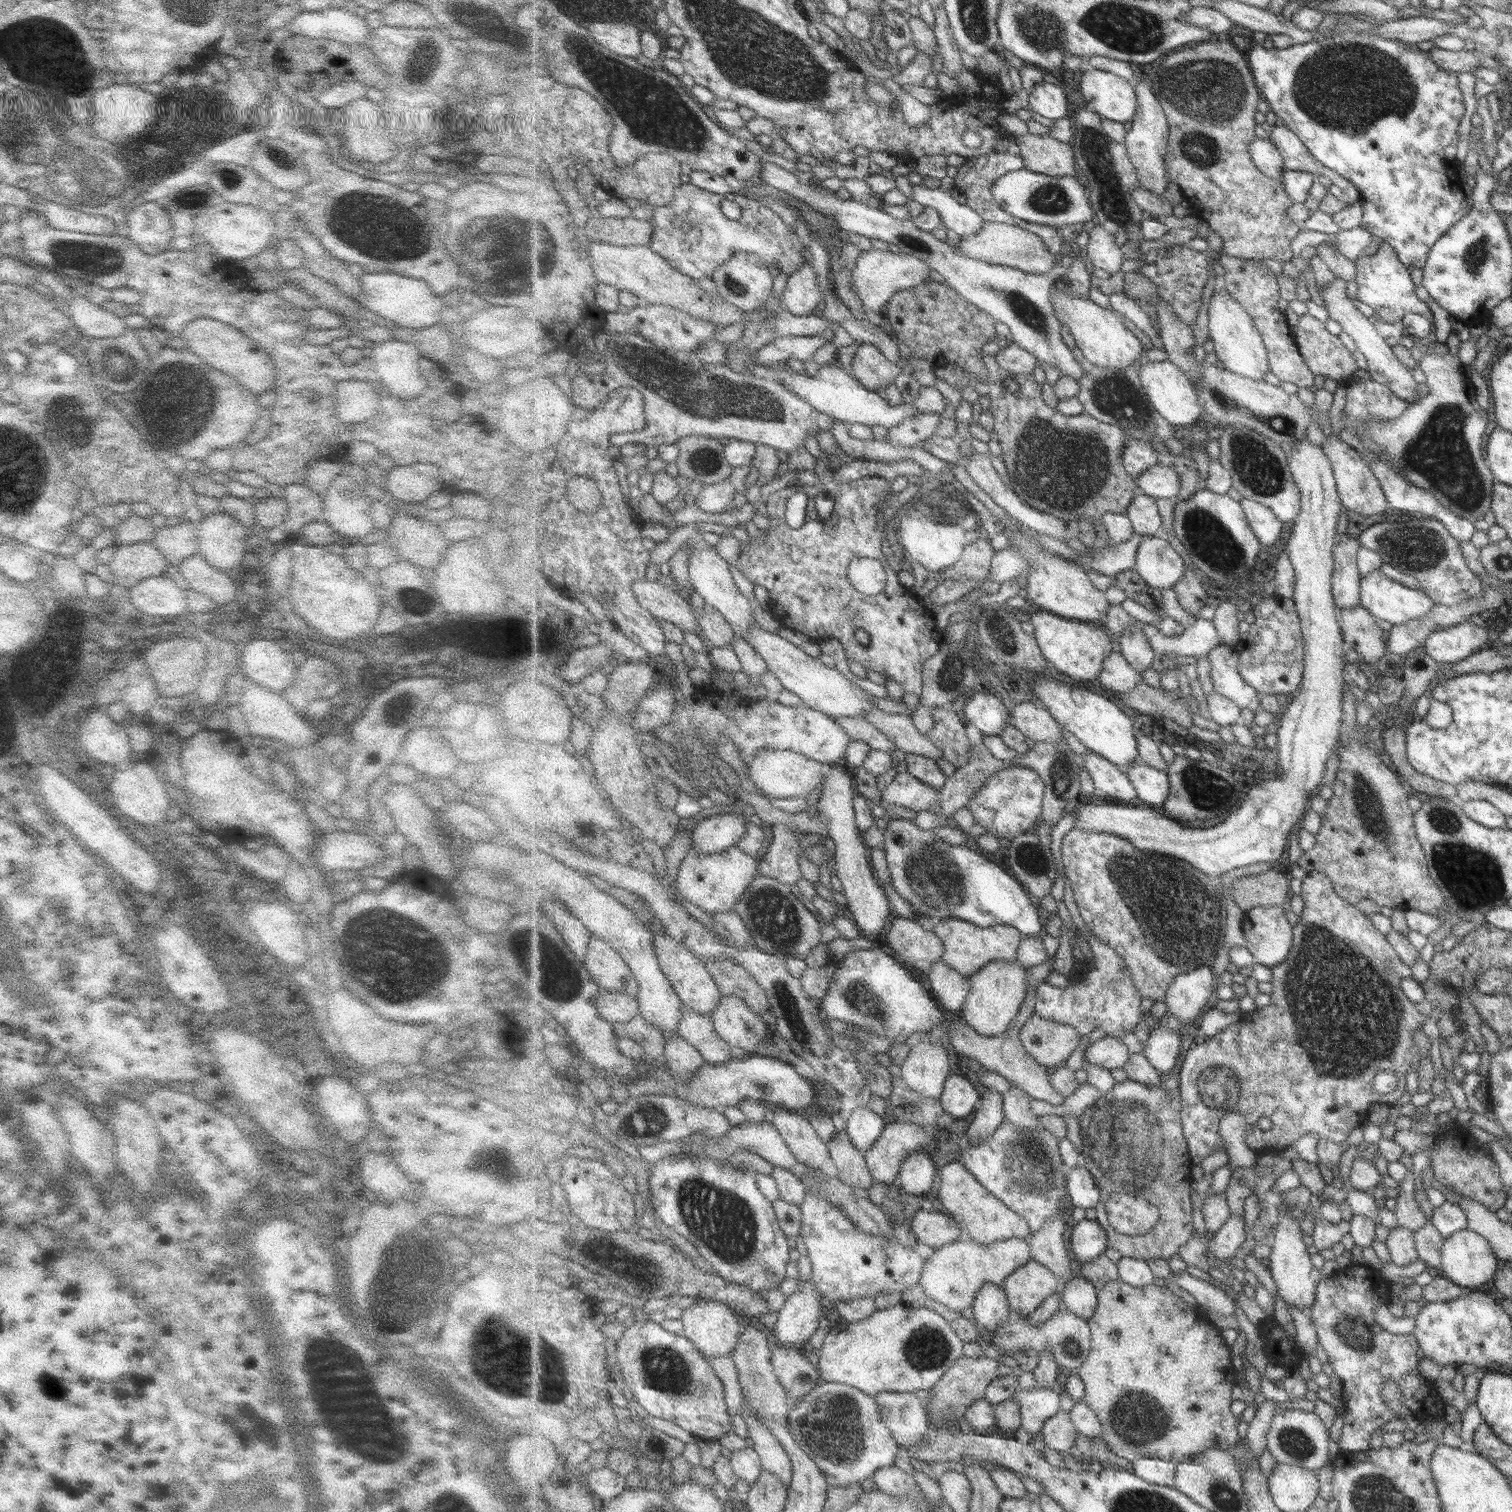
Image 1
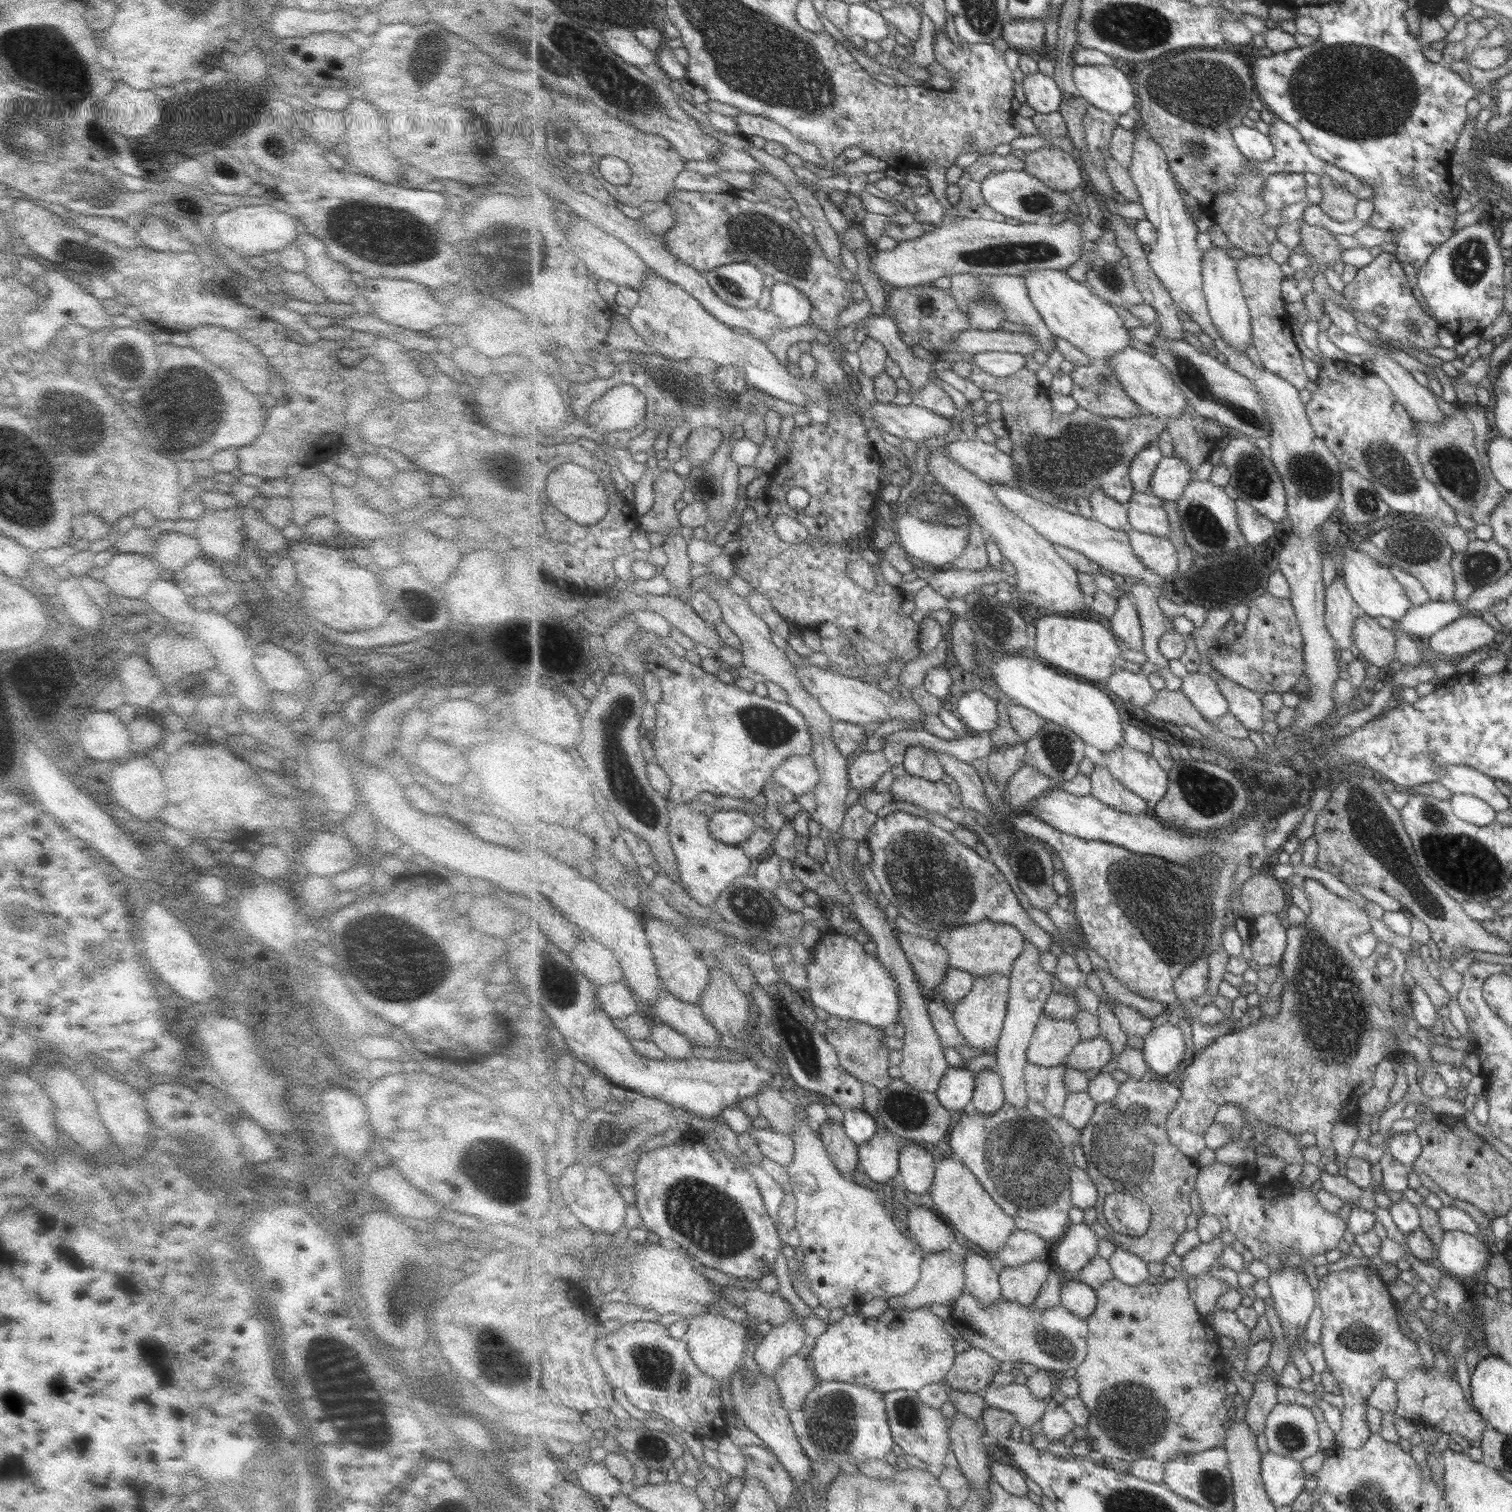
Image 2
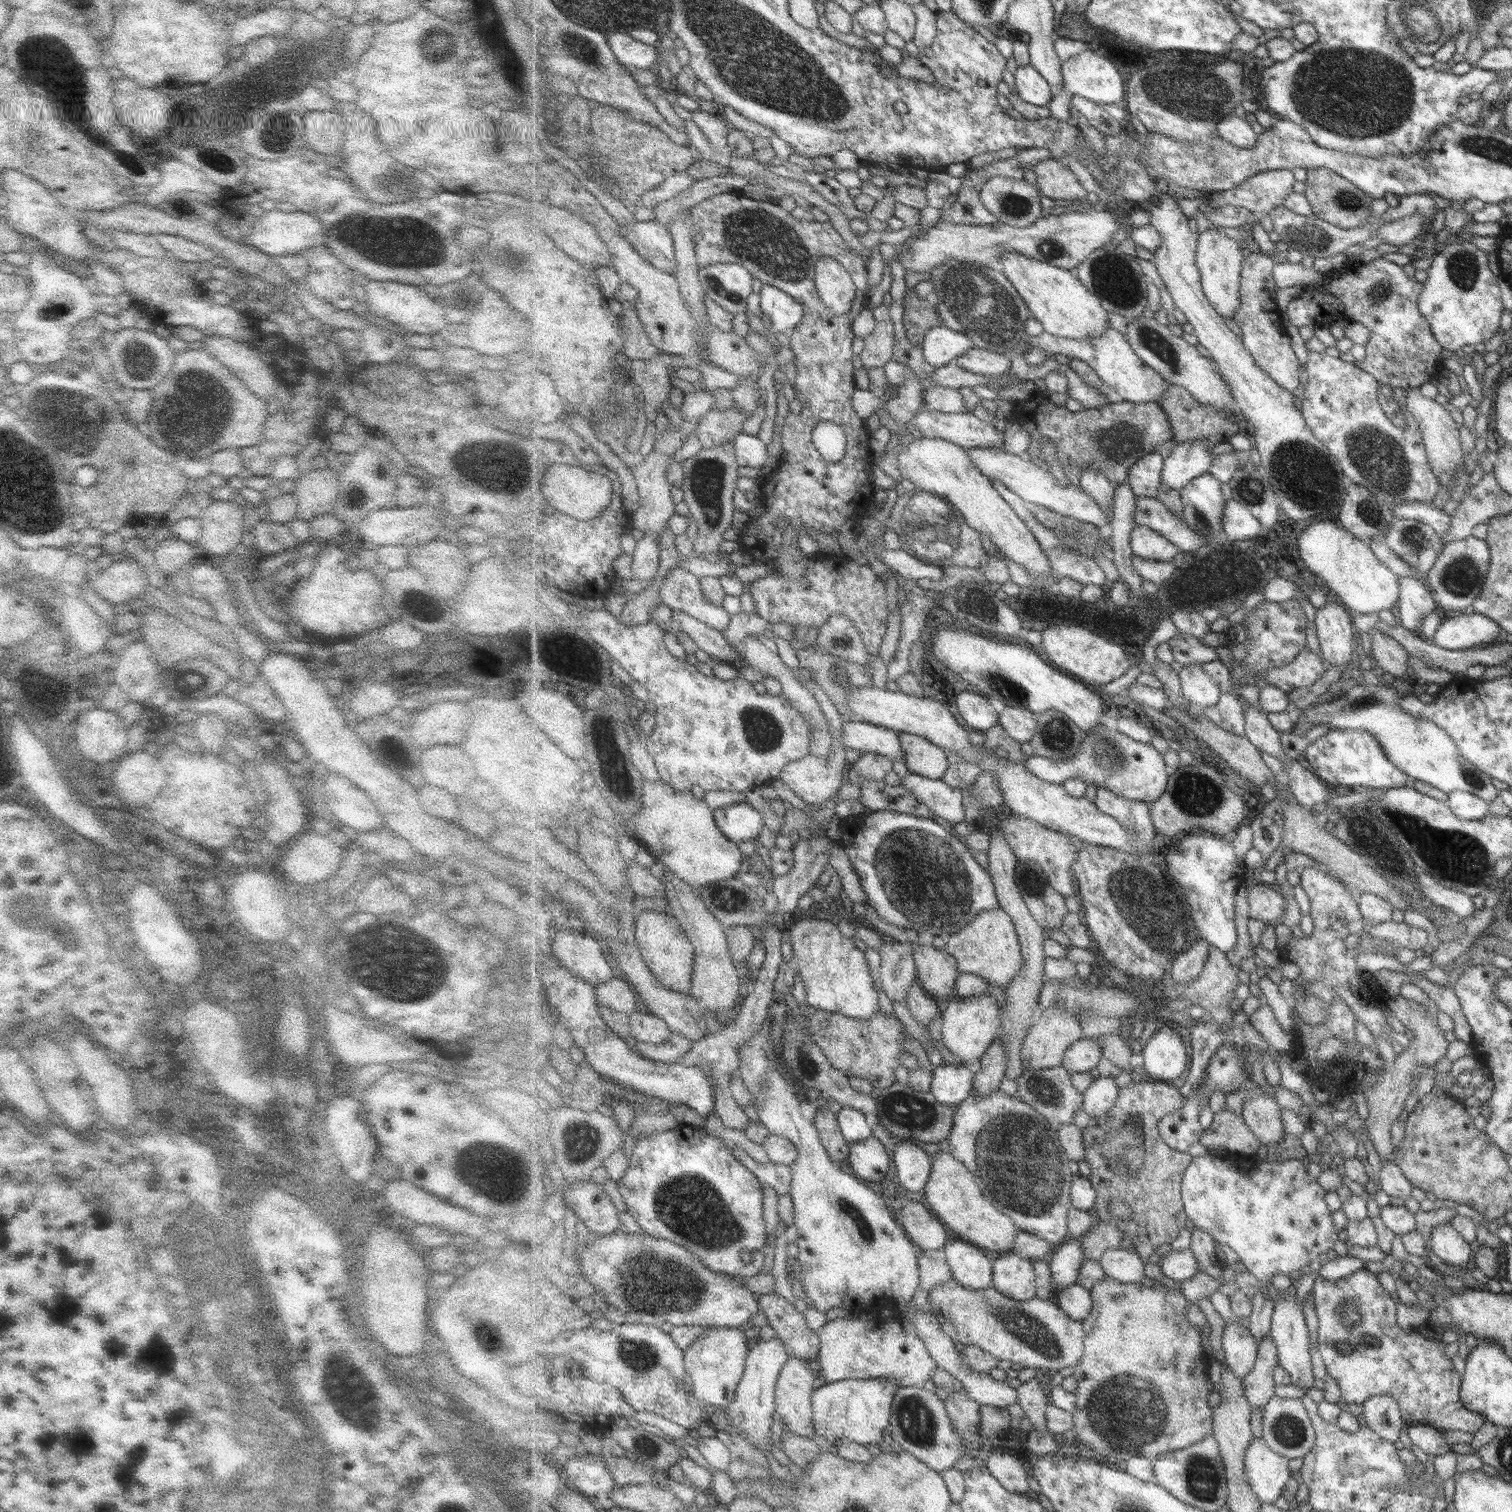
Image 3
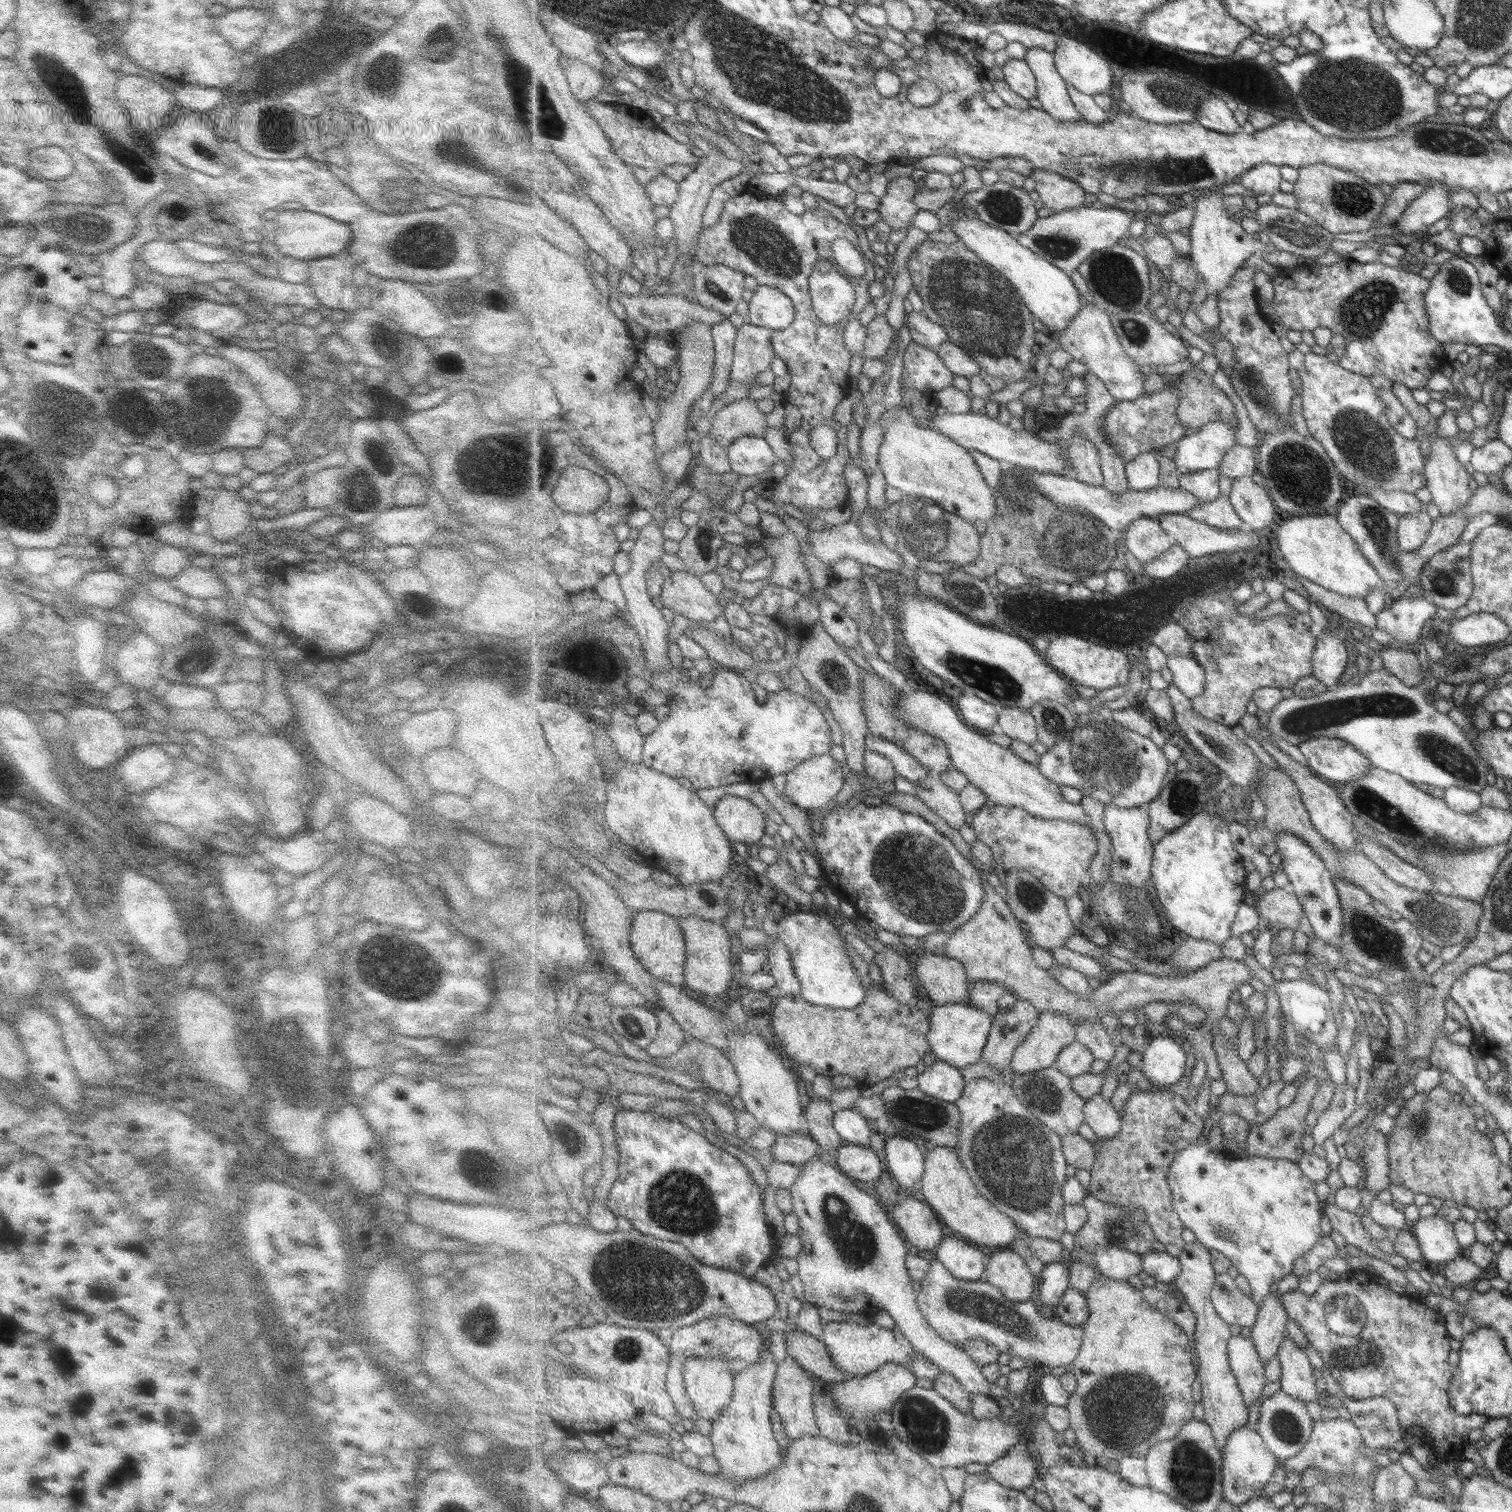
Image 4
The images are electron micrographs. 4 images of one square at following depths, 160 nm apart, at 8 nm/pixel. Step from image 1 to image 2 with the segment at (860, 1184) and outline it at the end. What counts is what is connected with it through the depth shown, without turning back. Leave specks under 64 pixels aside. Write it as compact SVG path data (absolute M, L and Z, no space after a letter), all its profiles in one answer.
M829 1121L823 1125L820 1135L830 1153L831 1160L845 1175L853 1178L860 1168L858 1144L846 1133L846 1128L840 1122Z

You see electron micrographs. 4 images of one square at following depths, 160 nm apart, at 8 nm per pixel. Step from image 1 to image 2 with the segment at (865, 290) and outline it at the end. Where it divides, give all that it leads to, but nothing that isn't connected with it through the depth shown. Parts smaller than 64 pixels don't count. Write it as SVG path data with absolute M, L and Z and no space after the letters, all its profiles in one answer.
M926 160L915 167L915 172L927 176L932 195L945 209L939 227L925 233L921 238L898 242L892 250L874 250L872 270L890 290L930 285L941 276L973 274L987 277L999 275L1024 276L1026 272L1039 270L1061 270L1073 262L1086 258L1081 250L1081 225L1073 219L1052 225L1046 221L1035 223L1008 224L1004 221L987 220L983 217L955 217L950 214L945 188L947 168L937 161Z

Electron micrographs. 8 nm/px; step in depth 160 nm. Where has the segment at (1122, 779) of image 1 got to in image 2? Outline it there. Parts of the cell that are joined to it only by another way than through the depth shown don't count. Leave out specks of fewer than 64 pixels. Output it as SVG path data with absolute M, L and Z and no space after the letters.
M1095 766L1090 772L1090 778L1092 779L1090 795L1103 801L1103 804L1129 816L1152 814L1151 804L1117 780L1111 774L1110 768Z

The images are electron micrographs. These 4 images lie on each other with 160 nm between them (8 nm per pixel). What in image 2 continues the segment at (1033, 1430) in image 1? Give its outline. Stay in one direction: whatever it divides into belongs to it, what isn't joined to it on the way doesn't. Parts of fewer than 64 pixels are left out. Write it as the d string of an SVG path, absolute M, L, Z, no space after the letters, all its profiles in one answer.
M990 1383L981 1394L989 1407L1014 1414L1024 1429L1031 1429L1033 1425L1040 1423L1052 1401L1051 1397L1036 1397L1026 1384L1016 1383L1001 1387Z

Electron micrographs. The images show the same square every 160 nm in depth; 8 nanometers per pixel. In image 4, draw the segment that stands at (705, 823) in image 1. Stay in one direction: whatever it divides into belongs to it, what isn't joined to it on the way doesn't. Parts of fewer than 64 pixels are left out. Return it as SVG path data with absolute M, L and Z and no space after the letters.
M722 798L717 802L715 819L733 843L759 844L761 838L766 836L766 813L746 798Z

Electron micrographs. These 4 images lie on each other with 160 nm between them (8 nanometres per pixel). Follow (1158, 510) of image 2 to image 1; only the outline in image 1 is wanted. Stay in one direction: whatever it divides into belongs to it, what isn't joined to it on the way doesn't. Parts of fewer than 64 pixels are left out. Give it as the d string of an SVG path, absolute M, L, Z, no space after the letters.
M1138 494L1128 507L1126 515L1130 518L1134 531L1139 535L1159 536L1163 533L1163 522L1157 510L1155 497Z

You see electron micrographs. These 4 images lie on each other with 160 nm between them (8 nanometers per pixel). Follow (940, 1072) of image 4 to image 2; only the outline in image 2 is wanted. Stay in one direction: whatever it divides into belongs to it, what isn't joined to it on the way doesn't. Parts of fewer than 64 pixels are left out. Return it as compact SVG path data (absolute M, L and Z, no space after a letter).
M950 1067L941 1080L936 1095L944 1108L958 1116L965 1113L965 1108L969 1107L971 1100L974 1099L975 1089L975 1073L967 1068Z

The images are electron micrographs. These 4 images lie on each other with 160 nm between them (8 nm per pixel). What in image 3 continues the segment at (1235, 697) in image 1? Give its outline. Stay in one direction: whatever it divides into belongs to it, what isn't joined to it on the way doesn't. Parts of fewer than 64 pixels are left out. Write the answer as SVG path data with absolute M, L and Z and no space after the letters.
M1243 703L1246 716L1246 737L1261 749L1261 752L1282 760L1283 746L1281 746L1281 732L1277 732L1271 722L1267 711L1258 704Z

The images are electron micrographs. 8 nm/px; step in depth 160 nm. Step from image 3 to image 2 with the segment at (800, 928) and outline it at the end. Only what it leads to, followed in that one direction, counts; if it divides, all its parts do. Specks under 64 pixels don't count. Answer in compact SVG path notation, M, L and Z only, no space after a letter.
M834 931L821 935L815 946L809 950L810 960L806 966L809 980L806 994L817 1008L825 1010L830 1016L836 1016L841 1020L856 1020L881 1030L890 1031L894 1024L902 1022L900 986L889 970L881 964L881 960L867 954L863 945L854 937L848 937Z

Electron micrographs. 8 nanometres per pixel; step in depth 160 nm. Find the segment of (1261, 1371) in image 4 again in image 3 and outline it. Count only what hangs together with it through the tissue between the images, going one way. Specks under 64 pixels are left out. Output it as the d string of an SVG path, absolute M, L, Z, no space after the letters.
M1226 1324L1222 1336L1225 1364L1239 1379L1245 1379L1258 1360L1258 1341L1248 1328L1241 1324Z

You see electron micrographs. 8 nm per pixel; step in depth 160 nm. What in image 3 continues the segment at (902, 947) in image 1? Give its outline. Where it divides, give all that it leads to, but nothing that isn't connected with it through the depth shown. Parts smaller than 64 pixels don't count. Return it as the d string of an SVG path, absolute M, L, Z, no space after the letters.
M915 945L914 958L918 983L932 998L953 999L959 976L957 960L951 954L937 950L935 946Z

